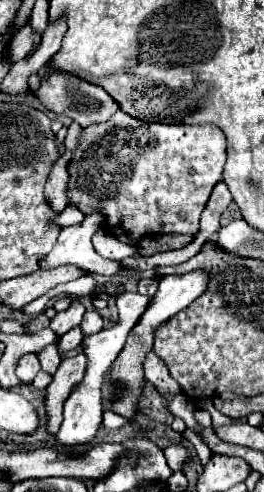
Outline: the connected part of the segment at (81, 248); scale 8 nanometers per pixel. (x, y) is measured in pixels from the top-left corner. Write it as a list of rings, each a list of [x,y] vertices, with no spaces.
[[[99,211],[87,213],[85,219],[83,219],[81,223],[77,223],[77,225],[63,227],[63,229],[61,229],[61,235],[59,235],[55,247],[53,247],[53,251],[47,255],[45,261],[41,261],[41,267],[43,267],[43,269],[53,269],[53,267],[59,267],[59,265],[77,265],[77,267],[81,267],[81,269],[85,269],[85,271],[89,271],[89,273],[93,273],[93,275],[101,275],[101,277],[105,277],[105,279],[111,279],[111,277],[115,277],[115,275],[137,277],[137,279],[161,279],[162,276],[154,272],[153,269],[147,271],[123,269],[119,261],[111,261],[111,259],[101,257],[101,255],[93,249],[93,245],[91,245],[91,237],[93,237],[93,233],[97,233],[97,231],[103,229],[103,227],[105,227],[105,215],[101,215]]]

